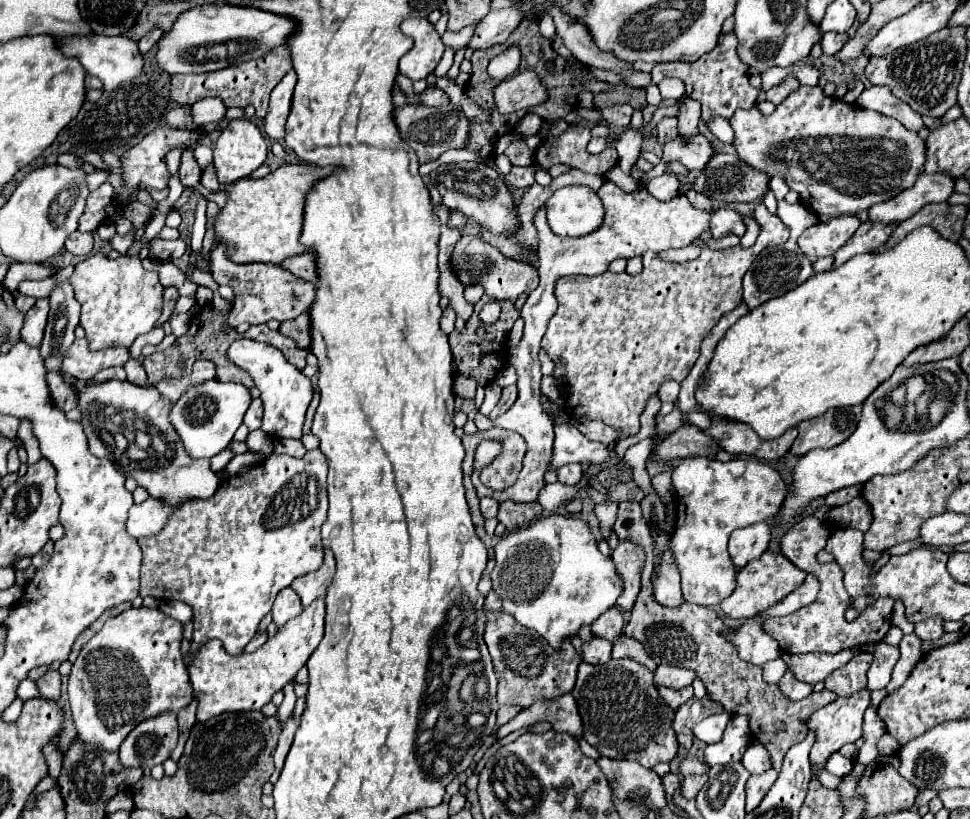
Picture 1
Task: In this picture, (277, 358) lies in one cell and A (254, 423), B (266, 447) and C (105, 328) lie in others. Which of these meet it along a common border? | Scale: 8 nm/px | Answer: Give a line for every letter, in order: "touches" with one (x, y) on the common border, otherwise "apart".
A: touches (262, 412)
B: touches (267, 433)
C: apart

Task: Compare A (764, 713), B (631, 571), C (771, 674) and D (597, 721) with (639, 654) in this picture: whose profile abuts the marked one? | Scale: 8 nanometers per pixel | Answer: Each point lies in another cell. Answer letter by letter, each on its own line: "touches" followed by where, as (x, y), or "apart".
A: touches (643, 647)
B: apart
C: apart
D: touches (635, 661)

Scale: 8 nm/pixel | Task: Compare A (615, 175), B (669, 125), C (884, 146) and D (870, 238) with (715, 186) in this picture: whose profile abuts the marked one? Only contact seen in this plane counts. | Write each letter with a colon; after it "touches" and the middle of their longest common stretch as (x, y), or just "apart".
A: apart
B: apart
C: touches (753, 167)
D: apart

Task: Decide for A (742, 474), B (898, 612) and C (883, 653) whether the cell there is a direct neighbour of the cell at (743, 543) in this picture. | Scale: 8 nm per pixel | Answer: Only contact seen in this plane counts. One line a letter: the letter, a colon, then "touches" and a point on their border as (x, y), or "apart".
A: touches (729, 540)
B: apart
C: apart

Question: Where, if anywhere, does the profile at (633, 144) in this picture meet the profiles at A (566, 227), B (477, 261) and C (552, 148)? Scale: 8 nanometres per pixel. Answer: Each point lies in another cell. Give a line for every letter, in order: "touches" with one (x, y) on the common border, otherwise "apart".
A: apart
B: apart
C: touches (616, 154)

